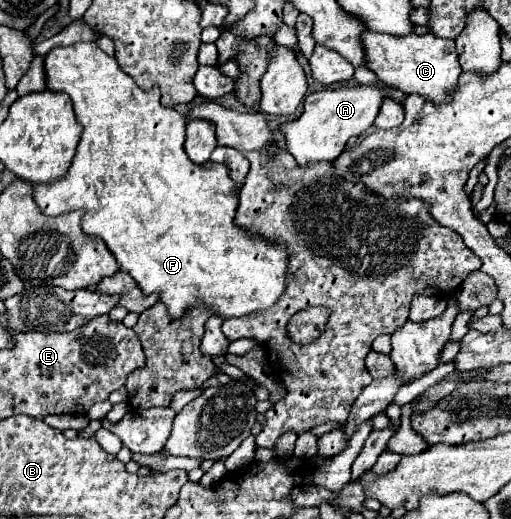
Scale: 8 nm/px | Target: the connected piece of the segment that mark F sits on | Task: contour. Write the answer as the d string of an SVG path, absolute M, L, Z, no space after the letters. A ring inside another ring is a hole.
M77 42L71 46L57 46L53 48L47 56L45 56L45 84L49 92L63 92L71 98L73 102L73 110L77 120L83 124L83 136L81 142L77 146L77 154L73 158L71 168L67 170L65 176L61 176L59 180L53 180L51 184L33 184L33 198L37 202L37 206L41 208L43 214L47 216L57 216L57 214L65 214L65 212L73 212L75 206L85 206L85 216L83 216L83 230L89 236L97 236L101 238L107 248L113 252L115 260L119 262L121 270L131 274L135 278L135 282L139 284L139 288L143 290L143 294L151 294L151 292L159 292L161 294L161 302L167 304L169 314L173 318L181 318L189 308L193 308L199 302L205 302L211 312L223 316L223 318L231 318L231 316L245 316L251 314L255 310L261 308L269 308L275 304L277 296L283 294L283 284L285 284L285 268L287 268L287 254L283 252L283 248L267 248L267 244L259 244L259 240L247 240L247 232L243 232L243 228L235 228L233 218L235 218L235 208L237 204L237 194L235 194L235 182L229 178L229 170L223 164L215 164L215 162L207 162L207 164L193 164L187 156L185 156L185 126L187 126L187 118L181 116L177 110L173 108L165 108L159 98L159 88L151 88L151 90L141 90L131 76L127 76L117 60L109 54L105 54L97 42Z

